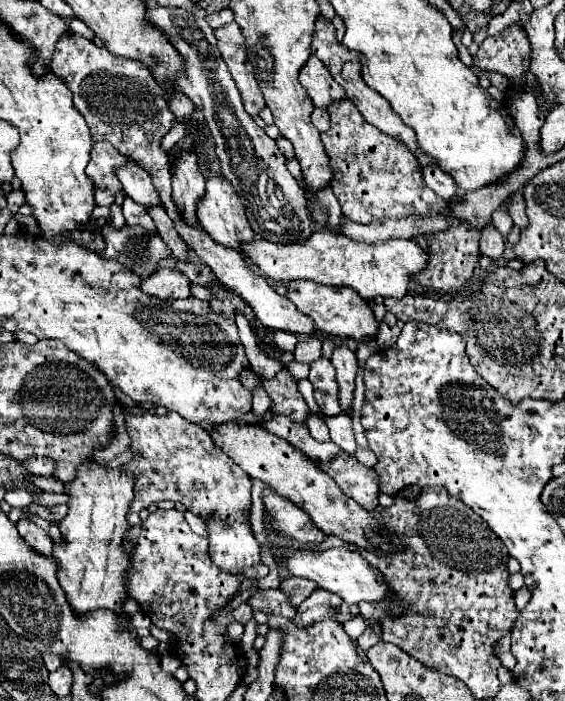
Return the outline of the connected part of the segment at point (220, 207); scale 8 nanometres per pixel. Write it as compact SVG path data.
M210 174L206 178L206 198L202 198L202 202L198 202L198 220L202 224L202 228L220 244L230 246L234 250L240 250L240 242L244 240L252 240L254 232L248 224L248 218L244 214L244 206L238 198L238 194L234 194L234 188L230 186L230 182L226 182L226 178Z

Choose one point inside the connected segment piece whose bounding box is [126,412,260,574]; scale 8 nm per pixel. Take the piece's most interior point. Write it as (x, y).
(175, 460)

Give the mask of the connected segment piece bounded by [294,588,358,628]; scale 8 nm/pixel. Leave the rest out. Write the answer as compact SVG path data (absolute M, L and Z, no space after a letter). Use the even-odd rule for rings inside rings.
M320 588L298 606L298 614L296 614L294 622L300 628L310 626L314 622L322 622L326 618L332 618L332 620L344 624L346 620L354 618L356 614L358 614L356 606L348 606L346 602L342 602L342 598L338 598L338 594L330 594Z

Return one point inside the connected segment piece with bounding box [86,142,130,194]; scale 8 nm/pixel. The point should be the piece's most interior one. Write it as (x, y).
(104, 159)

